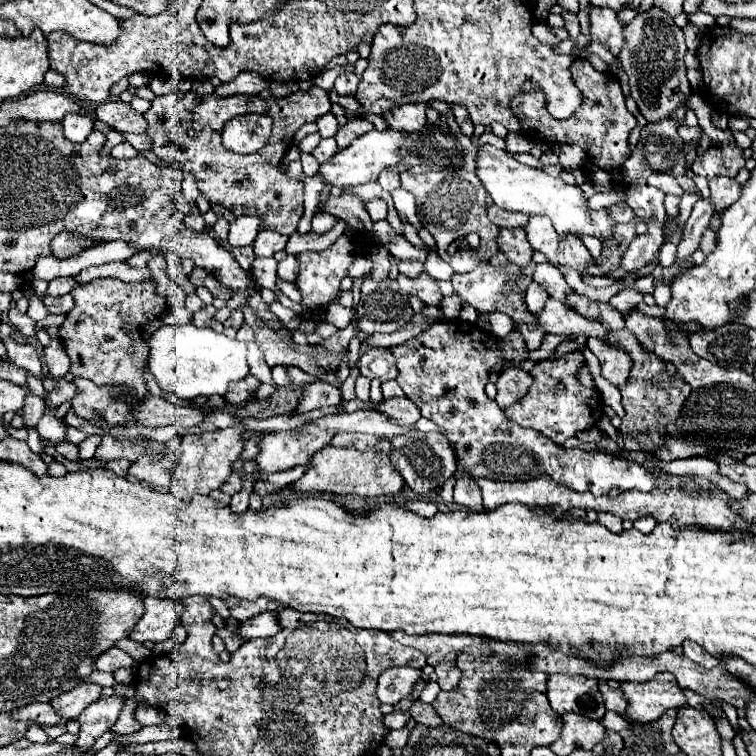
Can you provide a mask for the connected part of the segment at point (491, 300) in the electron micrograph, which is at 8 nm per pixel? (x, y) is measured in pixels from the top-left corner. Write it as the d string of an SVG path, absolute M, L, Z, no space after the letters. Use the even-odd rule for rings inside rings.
M479 262L473 272L453 274L451 282L453 282L455 292L461 296L461 300L465 304L475 306L479 312L503 312L503 314L511 316L515 322L531 322L531 312L527 308L525 296L521 292L517 292L519 272L521 272L521 268L511 262L507 266L503 266L503 270L497 270L495 266L491 266L491 262ZM503 288L511 288L511 292L503 292Z

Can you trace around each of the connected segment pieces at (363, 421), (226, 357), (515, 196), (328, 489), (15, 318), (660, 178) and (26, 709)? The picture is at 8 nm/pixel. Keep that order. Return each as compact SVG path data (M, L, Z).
M357 410L353 414L327 414L317 420L313 420L313 426L325 428L325 430L335 430L335 432L369 432L369 434L385 434L385 436L395 436L403 434L413 428L401 428L397 424L391 424L383 414L373 412L373 410Z
M163 324L149 336L149 372L165 394L193 400L199 394L227 394L229 382L237 382L249 374L245 342L217 334L211 328L197 328L193 324L167 326Z
M489 144L479 148L477 176L499 208L511 210L511 212L523 212L523 214L549 216L559 234L559 240L565 240L571 234L575 238L593 236L593 238L599 238L601 242L605 242L605 240L611 240L615 234L613 228L617 222L611 218L609 210L607 208L591 210L587 198L583 196L583 192L577 184L573 184L573 186L565 184L561 178L547 176L541 168L531 168L531 166L519 164L511 154L497 150Z
M379 442L377 448L369 448L365 452L357 448L335 448L325 446L309 460L309 470L299 478L295 484L291 484L293 492L307 492L307 494L335 494L339 498L347 500L371 500L375 496L393 496L399 494L405 486L399 472L389 462L389 450L391 446L387 442Z
M11 308L11 310L9 310L9 324L11 324L17 332L21 332L23 336L27 336L27 338L35 338L35 336L37 336L35 320L31 320L27 314L19 312L17 308Z
M653 174L649 180L647 180L651 186L667 192L667 194L675 194L675 196L683 196L685 192L681 190L681 186L677 184L677 180L669 174Z
M41 702L17 708L13 718L15 720L33 720L39 726L43 726L43 724L55 726L55 724L67 724L69 722L67 718L59 718L59 714L55 714L55 708L51 708L49 704L41 704Z

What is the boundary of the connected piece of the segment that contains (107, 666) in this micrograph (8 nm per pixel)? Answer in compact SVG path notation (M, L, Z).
M111 648L105 654L101 654L95 662L97 670L107 670L107 672L115 672L119 668L129 668L129 670L137 670L139 660L131 658L127 652L123 652L121 648Z

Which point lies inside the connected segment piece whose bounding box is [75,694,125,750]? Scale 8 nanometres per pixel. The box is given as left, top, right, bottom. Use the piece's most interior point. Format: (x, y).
(100, 717)

